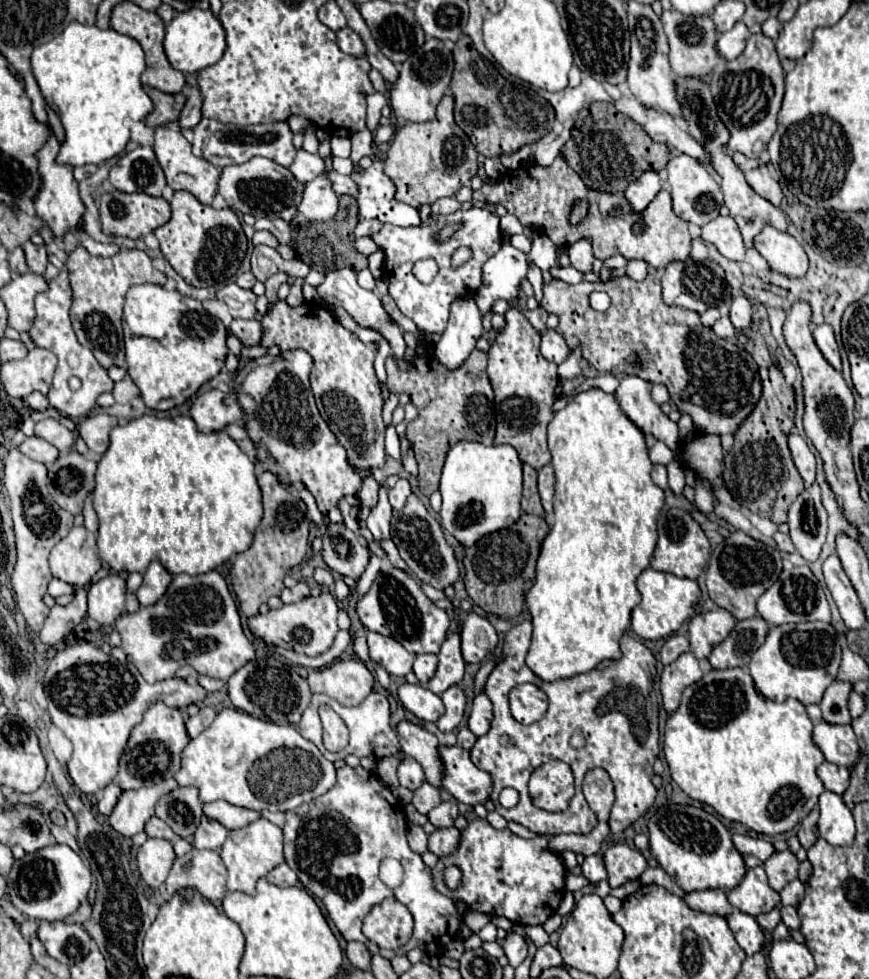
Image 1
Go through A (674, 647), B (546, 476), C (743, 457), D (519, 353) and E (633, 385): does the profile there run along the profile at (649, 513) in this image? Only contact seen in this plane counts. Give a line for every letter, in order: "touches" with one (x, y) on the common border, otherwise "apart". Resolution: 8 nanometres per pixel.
A: apart
B: touches (553, 469)
C: apart
D: touches (546, 439)
E: touches (628, 415)

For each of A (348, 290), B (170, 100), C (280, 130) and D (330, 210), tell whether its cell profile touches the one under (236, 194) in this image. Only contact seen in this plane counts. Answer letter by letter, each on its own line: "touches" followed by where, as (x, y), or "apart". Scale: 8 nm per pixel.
A: apart
B: apart
C: touches (253, 157)
D: touches (299, 205)

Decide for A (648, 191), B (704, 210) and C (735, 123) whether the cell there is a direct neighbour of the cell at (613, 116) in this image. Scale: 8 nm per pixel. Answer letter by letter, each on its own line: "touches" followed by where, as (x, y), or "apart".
A: touches (640, 176)
B: touches (667, 163)
C: apart

